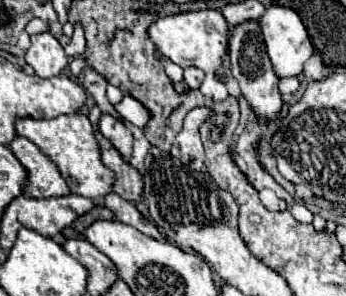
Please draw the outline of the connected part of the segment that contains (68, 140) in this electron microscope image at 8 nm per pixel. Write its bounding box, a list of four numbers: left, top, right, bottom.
[16,113,116,199]

